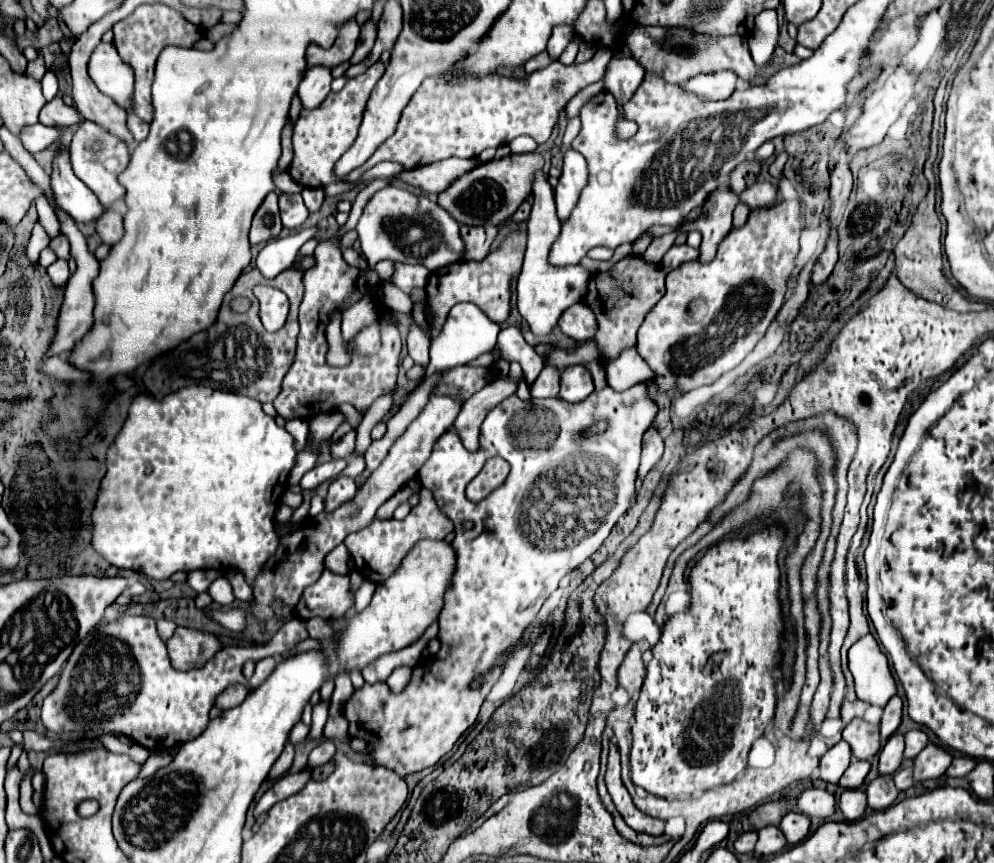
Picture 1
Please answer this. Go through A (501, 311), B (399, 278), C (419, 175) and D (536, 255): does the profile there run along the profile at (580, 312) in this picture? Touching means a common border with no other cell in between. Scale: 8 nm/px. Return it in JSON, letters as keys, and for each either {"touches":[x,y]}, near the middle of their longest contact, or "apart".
{"A":"apart","B":"apart","C":"apart","D":{"touches":[566,309]}}

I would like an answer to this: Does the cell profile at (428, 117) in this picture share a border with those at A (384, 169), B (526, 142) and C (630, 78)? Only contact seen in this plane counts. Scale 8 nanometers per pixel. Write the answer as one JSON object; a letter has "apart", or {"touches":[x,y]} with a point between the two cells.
{"A":{"touches":[390,160]},"B":{"touches":[527,135]},"C":{"touches":[607,66]}}

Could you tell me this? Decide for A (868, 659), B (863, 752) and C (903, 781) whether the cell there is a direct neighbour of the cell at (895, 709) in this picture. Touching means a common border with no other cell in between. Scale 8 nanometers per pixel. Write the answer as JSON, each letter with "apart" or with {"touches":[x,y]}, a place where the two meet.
{"A":{"touches":[889,699]},"B":{"touches":[879,732]},"C":"apart"}

